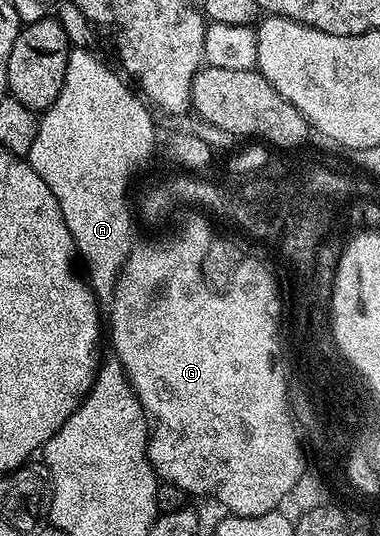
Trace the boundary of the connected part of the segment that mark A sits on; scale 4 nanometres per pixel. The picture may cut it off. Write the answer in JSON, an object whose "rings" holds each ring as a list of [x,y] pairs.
{"rings":[[[70,48],[69,58],[67,59],[67,71],[63,79],[63,87],[59,91],[59,95],[55,99],[55,103],[47,110],[40,114],[37,122],[37,134],[35,135],[35,143],[31,143],[31,151],[28,155],[29,166],[36,171],[39,179],[43,179],[43,183],[47,183],[47,187],[51,187],[51,195],[55,195],[55,203],[59,203],[59,211],[63,211],[63,223],[67,223],[67,231],[71,231],[71,239],[77,248],[76,256],[85,260],[85,269],[83,265],[83,273],[89,282],[89,288],[93,290],[98,302],[105,303],[112,298],[115,287],[117,286],[117,277],[121,273],[122,266],[125,265],[125,258],[128,257],[130,249],[135,244],[135,226],[130,223],[126,216],[126,192],[134,184],[133,176],[137,173],[137,168],[148,159],[153,153],[153,148],[157,145],[157,129],[153,126],[153,117],[149,114],[150,106],[138,94],[132,93],[127,86],[121,82],[122,74],[120,72],[112,73],[99,58],[93,53],[88,53],[85,49]]]}

